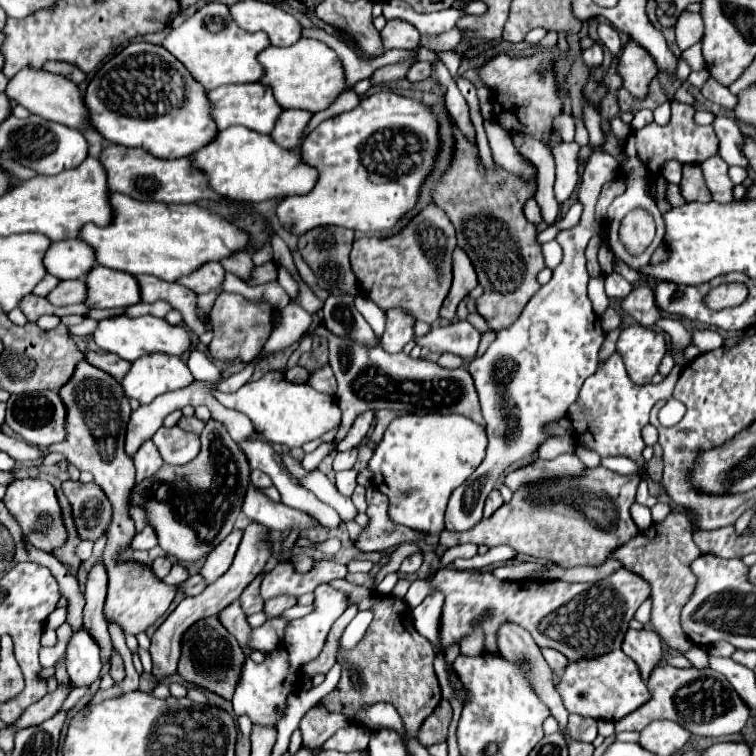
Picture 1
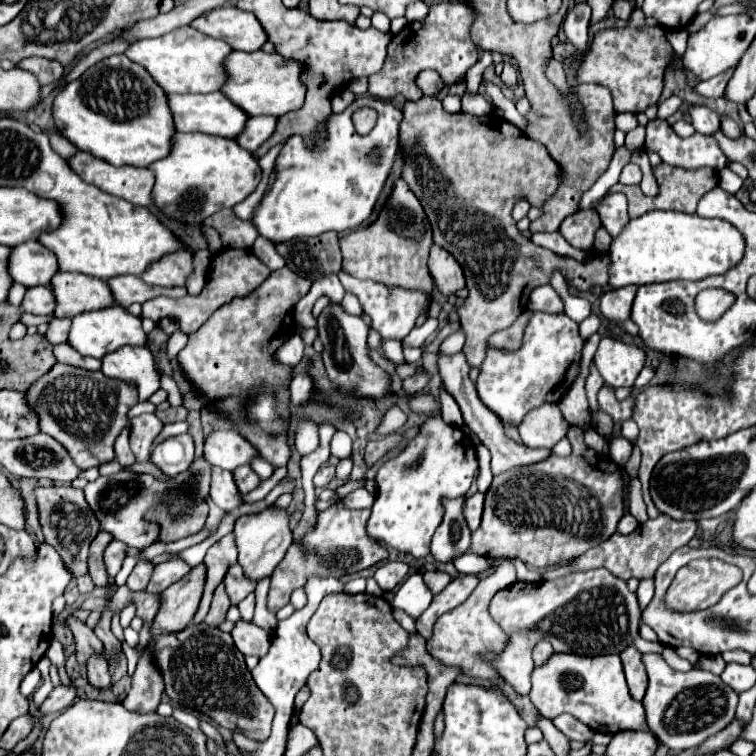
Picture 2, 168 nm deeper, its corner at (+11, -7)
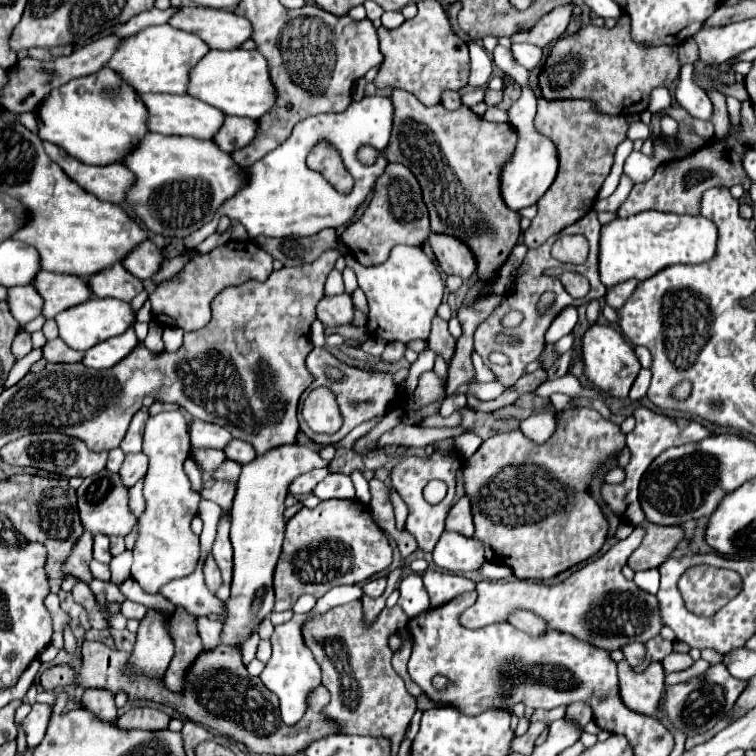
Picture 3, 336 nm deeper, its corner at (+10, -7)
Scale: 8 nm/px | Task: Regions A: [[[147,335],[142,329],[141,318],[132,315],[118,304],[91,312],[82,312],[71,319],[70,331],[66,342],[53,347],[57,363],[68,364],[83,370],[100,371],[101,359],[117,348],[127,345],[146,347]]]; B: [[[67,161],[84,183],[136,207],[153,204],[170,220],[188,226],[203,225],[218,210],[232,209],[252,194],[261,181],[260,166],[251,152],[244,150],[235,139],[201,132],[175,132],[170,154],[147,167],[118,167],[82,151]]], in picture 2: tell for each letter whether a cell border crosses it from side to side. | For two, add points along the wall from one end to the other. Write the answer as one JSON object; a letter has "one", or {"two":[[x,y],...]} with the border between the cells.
{"A":{"two":[[67,340],[80,354],[100,359]]},"B":{"two":[[146,167],[154,176],[150,193],[150,199],[153,203]]}}

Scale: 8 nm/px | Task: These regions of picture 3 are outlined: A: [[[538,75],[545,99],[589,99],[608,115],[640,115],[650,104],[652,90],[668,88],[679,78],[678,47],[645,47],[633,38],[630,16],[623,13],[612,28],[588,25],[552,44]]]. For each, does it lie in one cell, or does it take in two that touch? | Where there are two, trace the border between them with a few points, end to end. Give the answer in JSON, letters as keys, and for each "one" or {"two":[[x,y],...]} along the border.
{"A":"one"}

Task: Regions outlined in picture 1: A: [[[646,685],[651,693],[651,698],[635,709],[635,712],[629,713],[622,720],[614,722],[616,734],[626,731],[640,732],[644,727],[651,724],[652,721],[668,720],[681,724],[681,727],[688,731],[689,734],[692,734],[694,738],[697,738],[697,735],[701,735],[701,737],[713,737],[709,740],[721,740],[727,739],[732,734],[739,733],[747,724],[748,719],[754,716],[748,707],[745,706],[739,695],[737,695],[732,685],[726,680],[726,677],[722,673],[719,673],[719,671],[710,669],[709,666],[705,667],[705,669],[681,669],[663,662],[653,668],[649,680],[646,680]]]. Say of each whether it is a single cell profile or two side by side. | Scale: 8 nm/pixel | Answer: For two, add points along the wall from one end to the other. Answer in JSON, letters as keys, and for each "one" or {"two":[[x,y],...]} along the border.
{"A":"one"}

